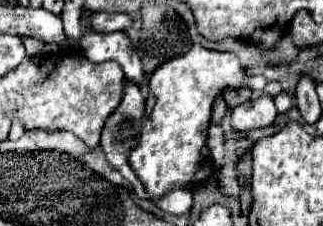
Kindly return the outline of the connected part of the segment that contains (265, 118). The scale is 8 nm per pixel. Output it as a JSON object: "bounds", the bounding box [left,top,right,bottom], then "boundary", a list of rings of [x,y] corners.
{"bounds":[232,95,278,131],"boundary":[[[260,95],[254,101],[238,105],[232,111],[232,127],[236,131],[266,127],[266,125],[274,123],[276,115],[278,115],[278,111],[274,107],[274,97],[272,95]]]}

